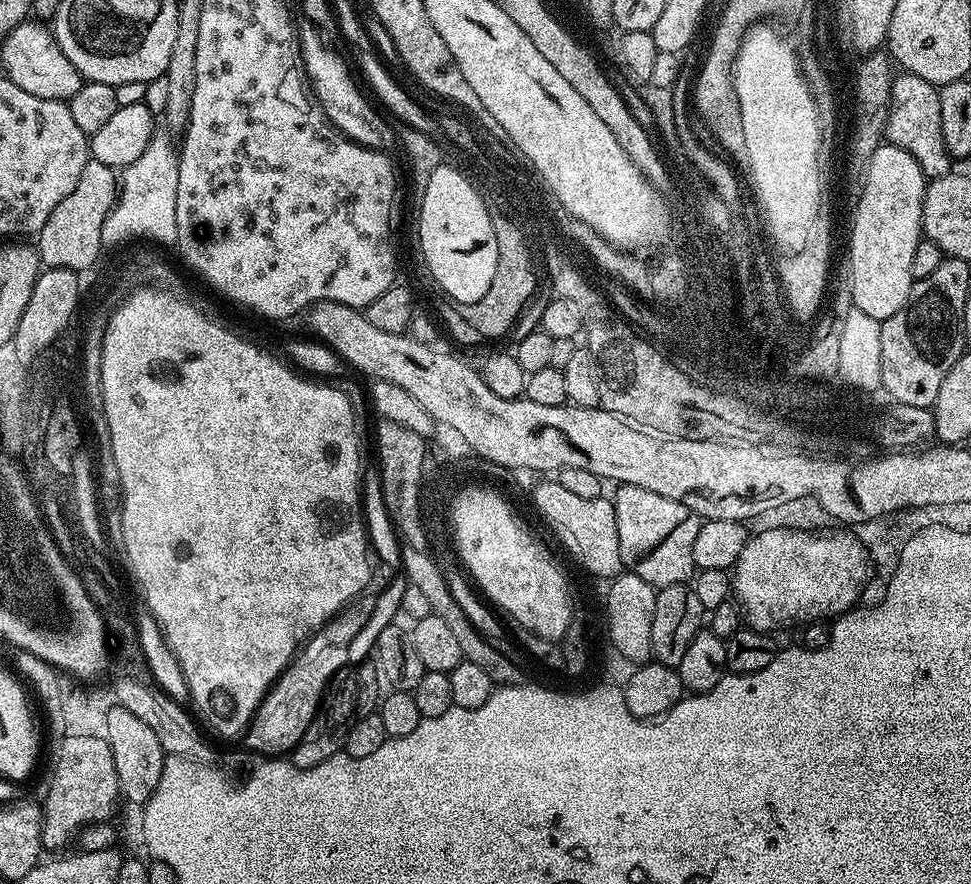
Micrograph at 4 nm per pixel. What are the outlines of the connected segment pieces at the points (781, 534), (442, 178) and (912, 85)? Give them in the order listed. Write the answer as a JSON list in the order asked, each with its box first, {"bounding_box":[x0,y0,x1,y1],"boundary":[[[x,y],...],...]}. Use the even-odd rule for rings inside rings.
[{"bounding_box":[730,526,864,634],"boundary":[[[804,526],[768,528],[748,539],[730,579],[743,623],[756,632],[772,634],[775,628],[824,622],[840,616],[840,608],[860,592],[860,584],[864,584],[864,548],[860,548],[852,536],[840,536],[840,532],[832,532],[832,536],[812,536]]]},{"bounding_box":[419,172,494,306],"boundary":[[[456,172],[441,173],[428,185],[427,201],[419,209],[420,212],[420,252],[424,255],[424,264],[430,275],[436,279],[448,300],[460,306],[471,306],[490,290],[490,282],[494,282],[493,266],[494,245],[492,228],[486,227],[484,209],[478,206],[476,195],[470,194],[465,180],[460,180]]]},{"bounding_box":[884,74,954,178],"boundary":[[[900,74],[892,81],[892,102],[888,106],[888,125],[884,127],[887,143],[906,150],[906,154],[913,156],[922,166],[925,177],[935,178],[945,176],[954,168],[954,158],[948,153],[948,147],[942,134],[942,102],[940,101],[939,87],[926,82],[917,76]]]}]

